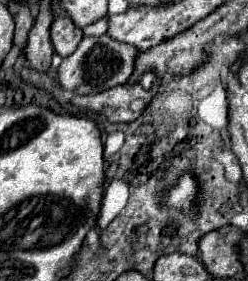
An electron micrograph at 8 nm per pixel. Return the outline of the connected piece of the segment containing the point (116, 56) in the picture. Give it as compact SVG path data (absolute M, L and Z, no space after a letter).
M108 35L102 37L84 37L78 45L78 49L62 59L58 67L58 81L64 91L72 91L78 95L90 95L90 93L100 93L106 89L112 89L116 85L124 85L134 69L134 57L138 51L132 45L118 43L110 39Z

